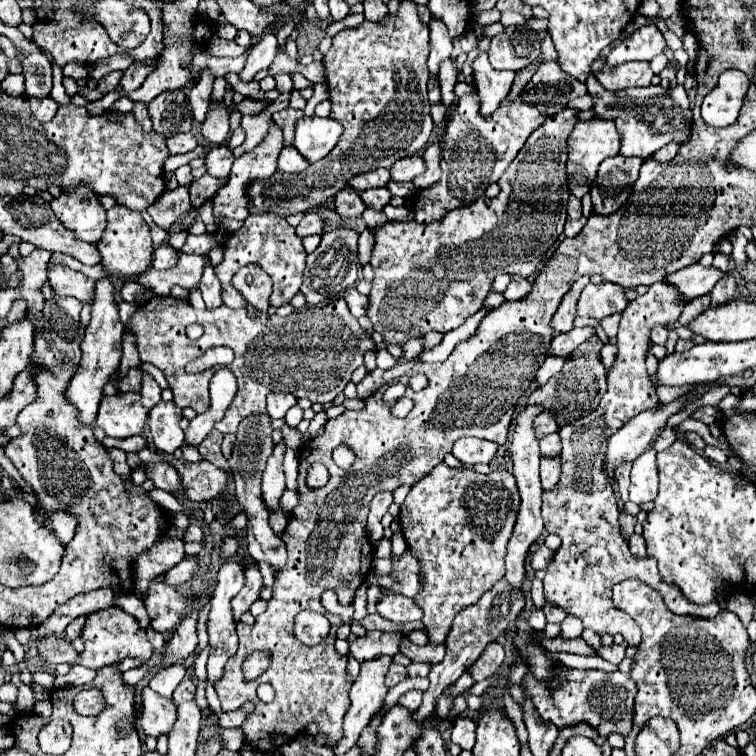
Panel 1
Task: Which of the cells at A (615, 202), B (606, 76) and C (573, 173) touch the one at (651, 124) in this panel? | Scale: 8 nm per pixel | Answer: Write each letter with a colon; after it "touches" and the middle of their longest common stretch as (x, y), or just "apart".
A: touches (631, 156)
B: touches (618, 89)
C: touches (615, 127)

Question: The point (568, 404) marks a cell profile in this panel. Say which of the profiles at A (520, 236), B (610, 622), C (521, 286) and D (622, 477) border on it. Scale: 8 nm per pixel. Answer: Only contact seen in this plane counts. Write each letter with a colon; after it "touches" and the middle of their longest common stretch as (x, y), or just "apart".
A: apart
B: touches (593, 408)
C: apart
D: apart

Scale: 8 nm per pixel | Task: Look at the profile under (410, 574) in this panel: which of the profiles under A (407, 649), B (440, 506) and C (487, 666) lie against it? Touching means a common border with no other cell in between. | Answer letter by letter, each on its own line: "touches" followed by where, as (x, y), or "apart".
A: apart
B: touches (419, 569)
C: apart

